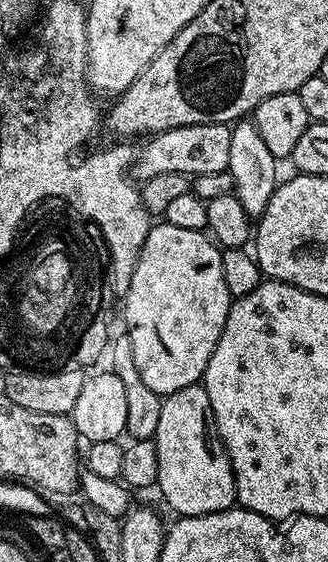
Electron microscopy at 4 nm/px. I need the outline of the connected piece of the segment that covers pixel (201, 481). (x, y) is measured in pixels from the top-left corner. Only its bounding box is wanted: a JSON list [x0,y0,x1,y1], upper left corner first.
[153,386,238,517]

